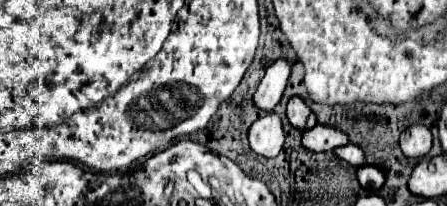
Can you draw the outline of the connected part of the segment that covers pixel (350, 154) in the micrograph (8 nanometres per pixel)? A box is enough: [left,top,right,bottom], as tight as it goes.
[333,143,365,167]

